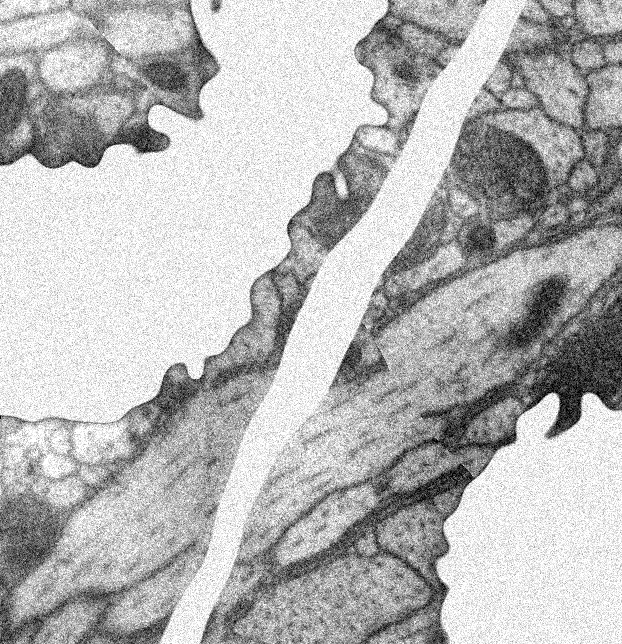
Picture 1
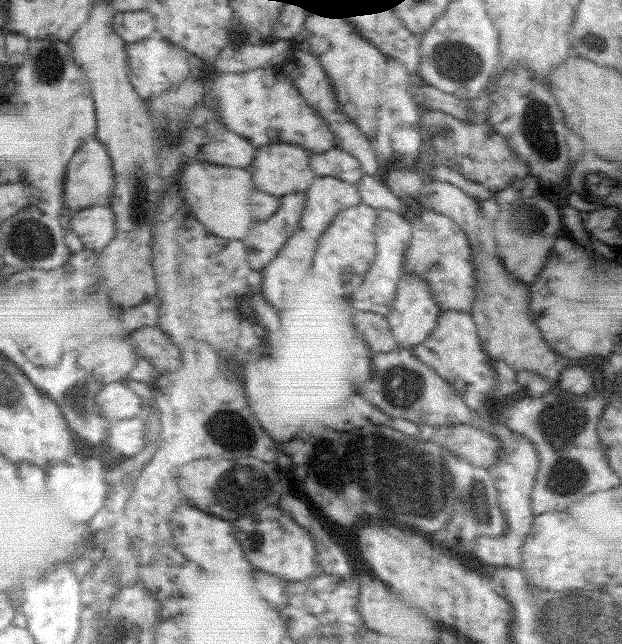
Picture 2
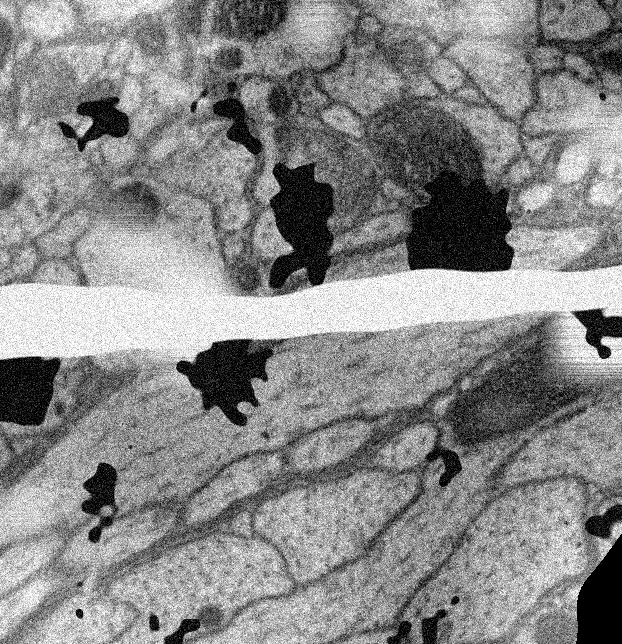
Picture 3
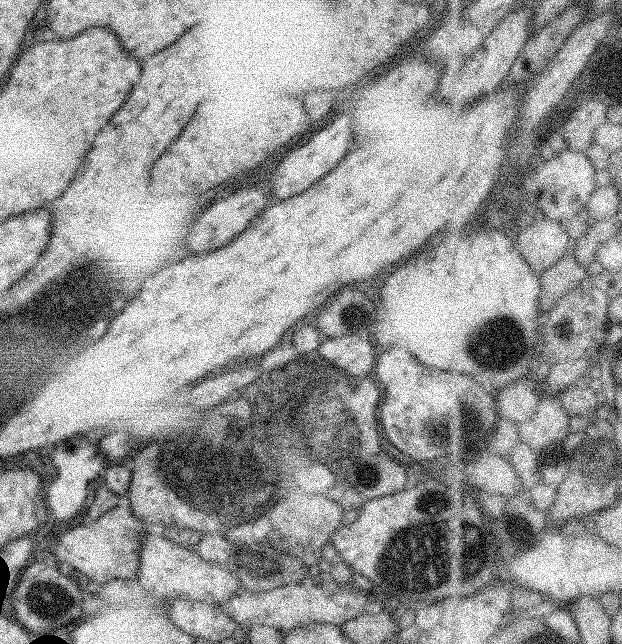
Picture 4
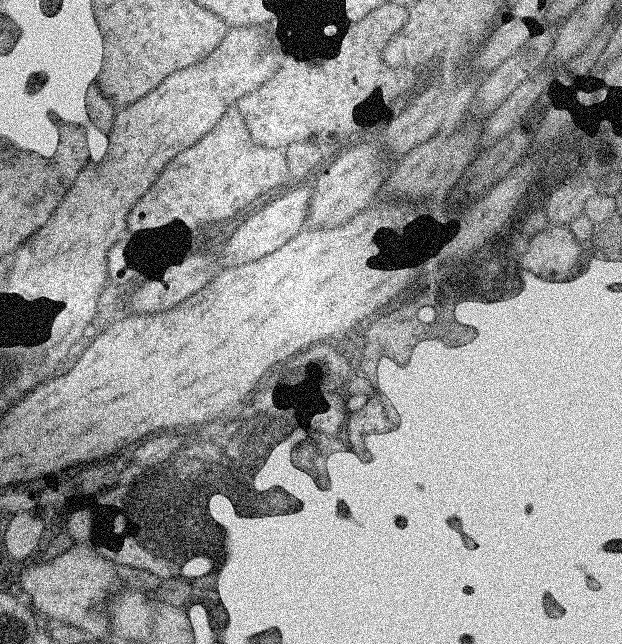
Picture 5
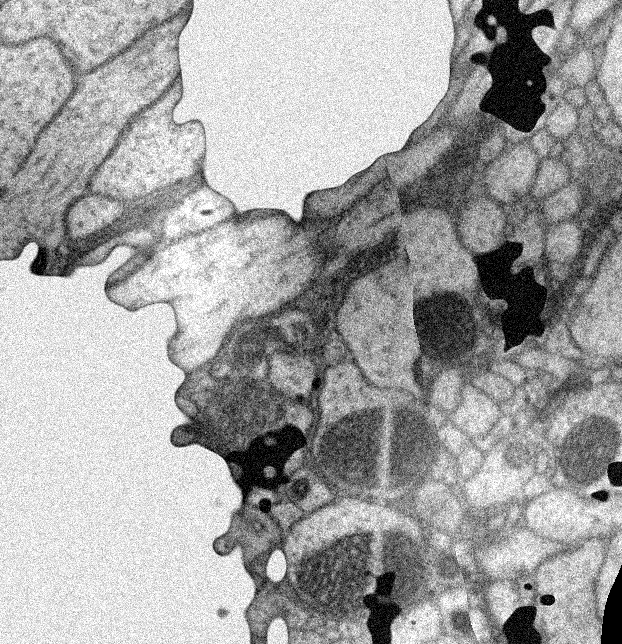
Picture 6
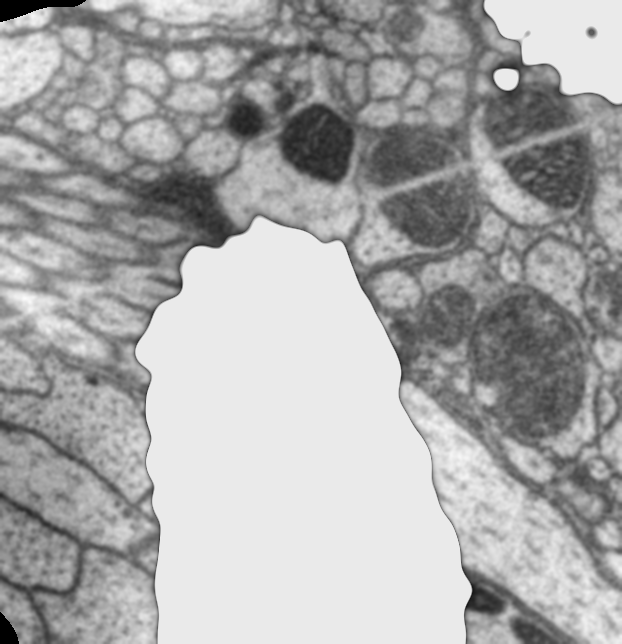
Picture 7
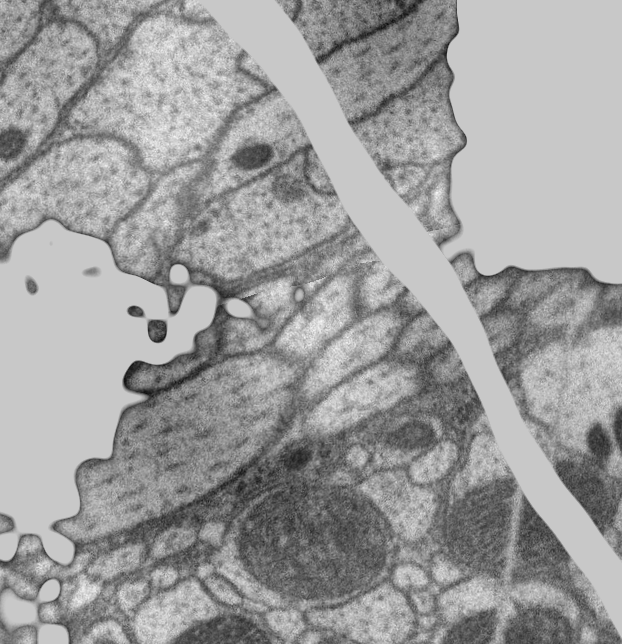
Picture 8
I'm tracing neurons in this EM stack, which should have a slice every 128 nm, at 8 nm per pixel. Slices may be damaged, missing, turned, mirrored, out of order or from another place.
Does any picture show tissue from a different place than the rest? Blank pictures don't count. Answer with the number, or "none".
2

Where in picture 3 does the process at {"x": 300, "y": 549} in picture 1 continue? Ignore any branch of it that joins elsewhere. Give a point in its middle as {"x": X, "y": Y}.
{"x": 241, "y": 478}

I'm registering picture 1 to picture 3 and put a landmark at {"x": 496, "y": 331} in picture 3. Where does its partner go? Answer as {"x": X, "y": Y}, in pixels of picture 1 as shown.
{"x": 577, "y": 288}

